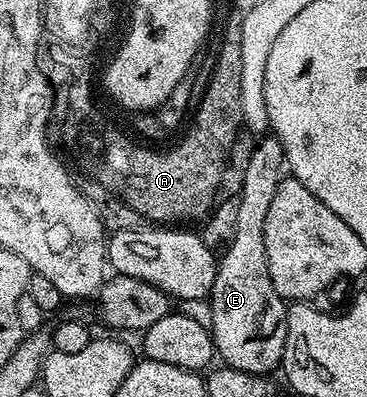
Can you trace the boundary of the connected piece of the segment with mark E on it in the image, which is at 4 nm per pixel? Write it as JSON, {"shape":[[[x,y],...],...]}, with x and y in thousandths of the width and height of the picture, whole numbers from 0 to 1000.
{"shape":[[[747,340],[719,343],[708,355],[717,358],[687,380],[684,398],[673,406],[673,428],[662,436],[662,479],[649,479],[646,486],[651,499],[646,582],[627,612],[605,630],[591,657],[591,693],[569,751],[569,771],[575,768],[569,826],[594,907],[605,917],[635,924],[646,935],[728,945],[741,937],[736,929],[763,927],[782,841],[787,768],[744,723],[744,703],[733,703],[733,662],[722,642],[722,602],[717,599],[722,539],[733,531],[733,511],[744,511],[744,491],[755,491],[755,471],[774,443],[777,398],[766,360]]]}

